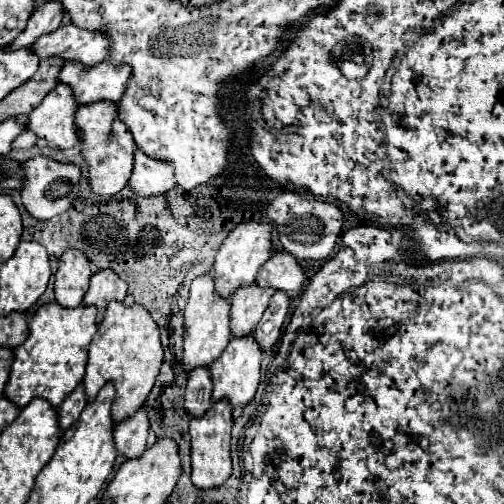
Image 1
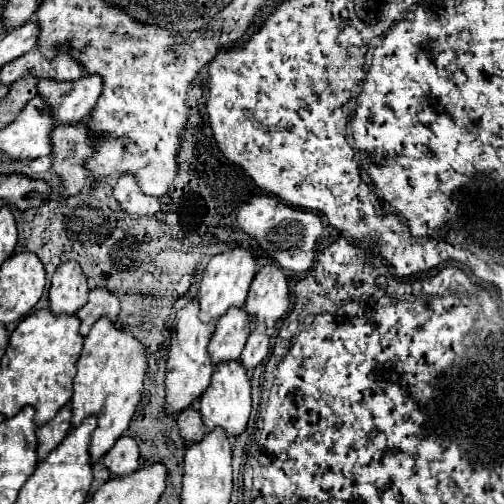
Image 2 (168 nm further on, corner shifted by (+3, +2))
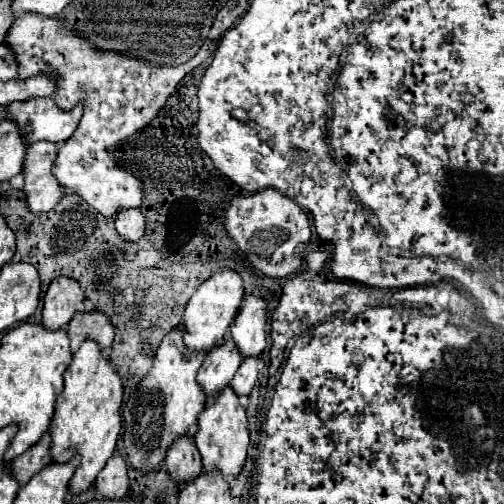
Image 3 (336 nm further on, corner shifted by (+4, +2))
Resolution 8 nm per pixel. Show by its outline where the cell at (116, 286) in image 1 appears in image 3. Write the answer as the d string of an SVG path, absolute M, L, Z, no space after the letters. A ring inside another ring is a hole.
M102 312L74 314L66 330L72 352L76 352L84 340L94 340L100 346L100 350L106 350L114 342L114 326Z

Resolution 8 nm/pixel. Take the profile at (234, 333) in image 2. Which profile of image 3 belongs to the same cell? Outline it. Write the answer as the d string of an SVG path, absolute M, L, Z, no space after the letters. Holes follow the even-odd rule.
M230 340L206 354L196 380L200 382L204 394L210 400L214 400L226 386L230 386L230 380L234 378L240 362L242 362L242 356L240 352L236 352Z

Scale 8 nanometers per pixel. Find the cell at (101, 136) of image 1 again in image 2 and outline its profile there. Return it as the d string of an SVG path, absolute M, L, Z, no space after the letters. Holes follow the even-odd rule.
M83 120L81 124L59 124L51 132L51 144L53 144L53 154L55 154L55 164L51 170L61 178L65 186L65 196L79 194L87 186L89 168L85 168L85 160L93 156L93 148L97 146L97 136L89 140L89 128L85 128L85 122L87 120Z

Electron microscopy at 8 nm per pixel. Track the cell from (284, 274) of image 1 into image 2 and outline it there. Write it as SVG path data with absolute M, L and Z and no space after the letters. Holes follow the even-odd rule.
M277 264L263 266L253 278L249 296L245 300L245 310L253 314L259 322L273 328L291 306L289 280Z

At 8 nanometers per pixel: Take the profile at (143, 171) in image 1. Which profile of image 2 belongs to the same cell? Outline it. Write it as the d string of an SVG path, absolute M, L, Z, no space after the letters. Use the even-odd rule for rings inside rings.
M125 172L119 176L113 196L121 204L121 210L133 214L133 216L149 216L159 212L159 198L157 196L147 196L141 192L137 178L131 172Z

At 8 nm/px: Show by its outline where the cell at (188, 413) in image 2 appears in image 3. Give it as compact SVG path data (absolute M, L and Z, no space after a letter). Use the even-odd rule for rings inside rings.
M192 436L178 438L168 450L164 466L166 466L166 472L172 474L176 486L180 488L186 486L188 480L198 478L202 472L202 462L200 462L200 454L196 450L194 438Z

